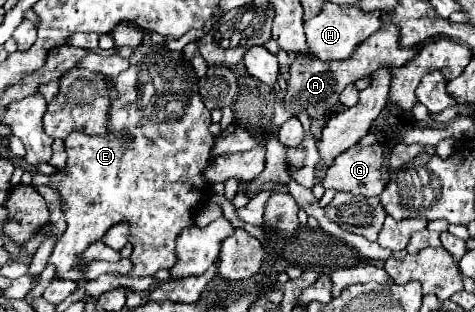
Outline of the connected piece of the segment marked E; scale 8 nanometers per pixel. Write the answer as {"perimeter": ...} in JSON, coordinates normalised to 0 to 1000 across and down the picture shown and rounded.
{"perimeter":[[[288,144],[272,183],[272,221],[225,253],[246,285],[246,317],[229,343],[229,433],[171,433],[166,420],[141,433],[141,567],[99,587],[128,625],[128,670],[141,708],[141,740],[116,779],[103,843],[120,856],[120,875],[137,875],[154,856],[158,817],[208,772],[238,721],[272,715],[267,772],[280,785],[280,862],[267,881],[309,888],[335,862],[360,862],[373,843],[368,772],[389,728],[406,721],[411,683],[440,631],[440,587],[427,548],[440,529],[440,490],[453,452],[440,426],[444,362],[423,324],[415,292],[419,253],[385,163],[360,163],[343,144]]]}

